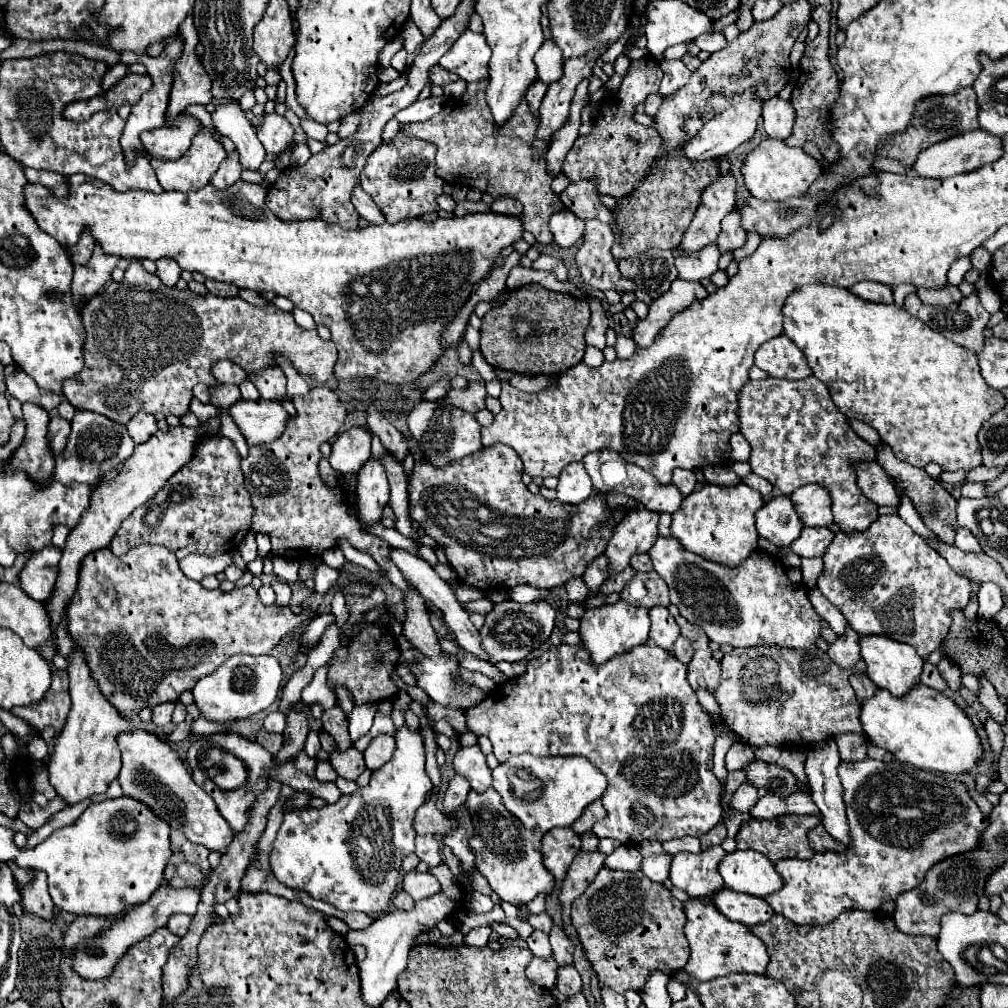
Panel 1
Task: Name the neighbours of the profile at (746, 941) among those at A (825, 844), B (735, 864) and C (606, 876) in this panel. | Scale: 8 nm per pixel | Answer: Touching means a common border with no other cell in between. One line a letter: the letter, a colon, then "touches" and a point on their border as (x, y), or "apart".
A: apart
B: apart
C: touches (685, 936)

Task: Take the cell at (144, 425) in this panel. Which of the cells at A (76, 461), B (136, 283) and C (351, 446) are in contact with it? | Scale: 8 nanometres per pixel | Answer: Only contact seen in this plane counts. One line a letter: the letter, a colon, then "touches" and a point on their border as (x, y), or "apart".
A: touches (130, 435)
B: touches (139, 411)
C: apart

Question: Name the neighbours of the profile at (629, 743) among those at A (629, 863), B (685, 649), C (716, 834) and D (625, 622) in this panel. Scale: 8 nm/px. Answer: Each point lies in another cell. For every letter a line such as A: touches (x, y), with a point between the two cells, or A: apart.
A: touches (627, 844)
B: touches (677, 659)
C: touches (710, 829)
D: touches (609, 659)

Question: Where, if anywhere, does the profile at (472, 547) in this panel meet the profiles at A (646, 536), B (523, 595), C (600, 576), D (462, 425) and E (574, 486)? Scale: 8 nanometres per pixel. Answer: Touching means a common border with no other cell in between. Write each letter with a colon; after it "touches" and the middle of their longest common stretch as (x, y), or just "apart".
A: touches (613, 533)
B: touches (529, 584)
C: touches (590, 562)
D: touches (451, 461)
E: touches (575, 504)

